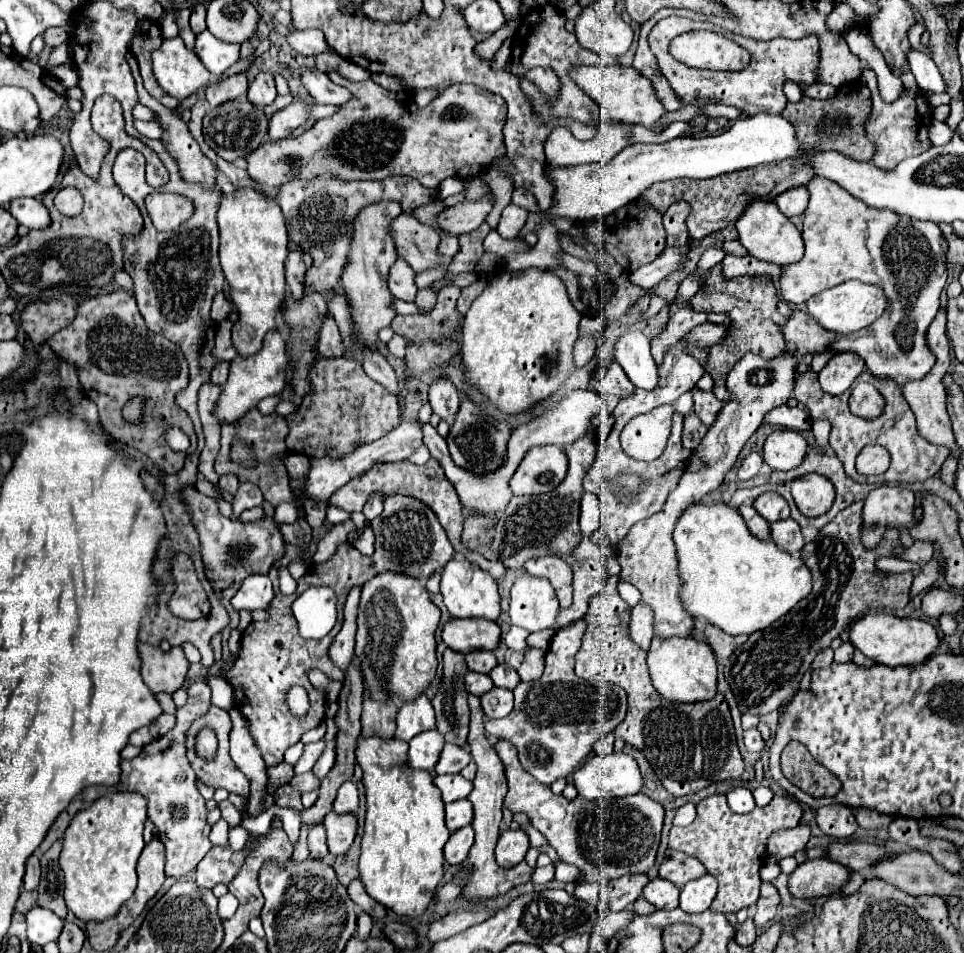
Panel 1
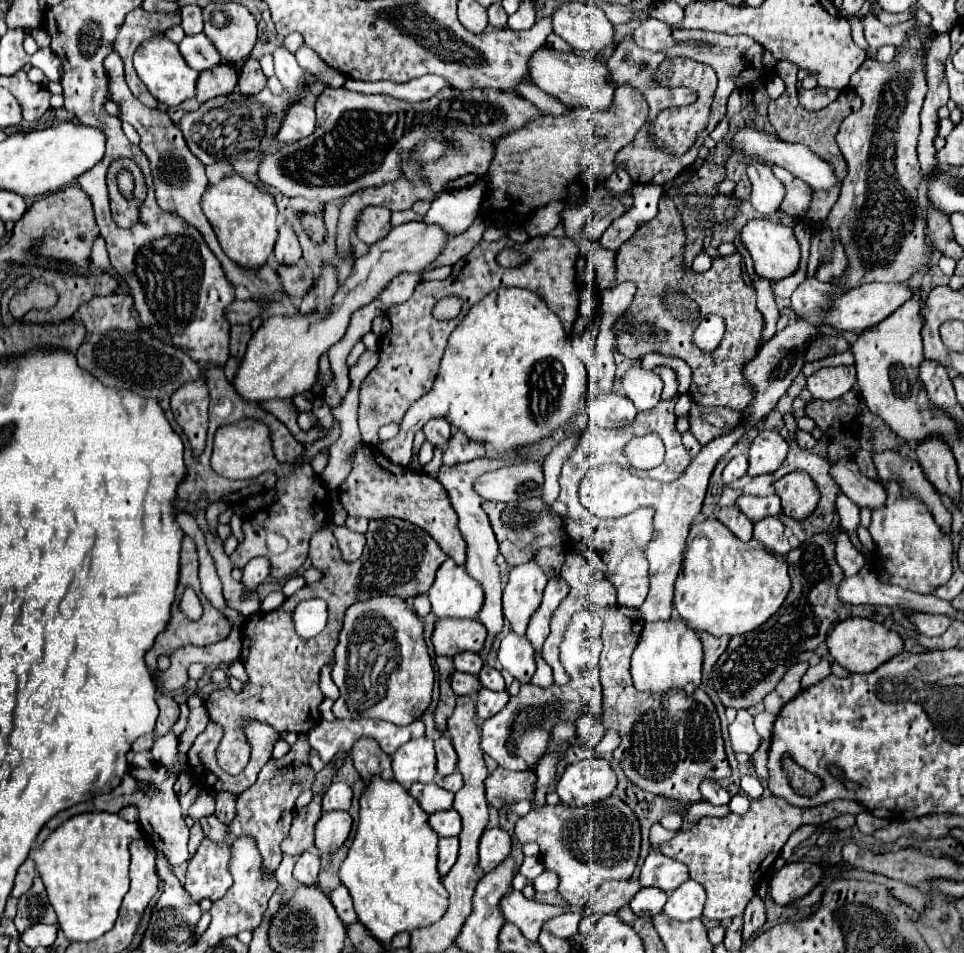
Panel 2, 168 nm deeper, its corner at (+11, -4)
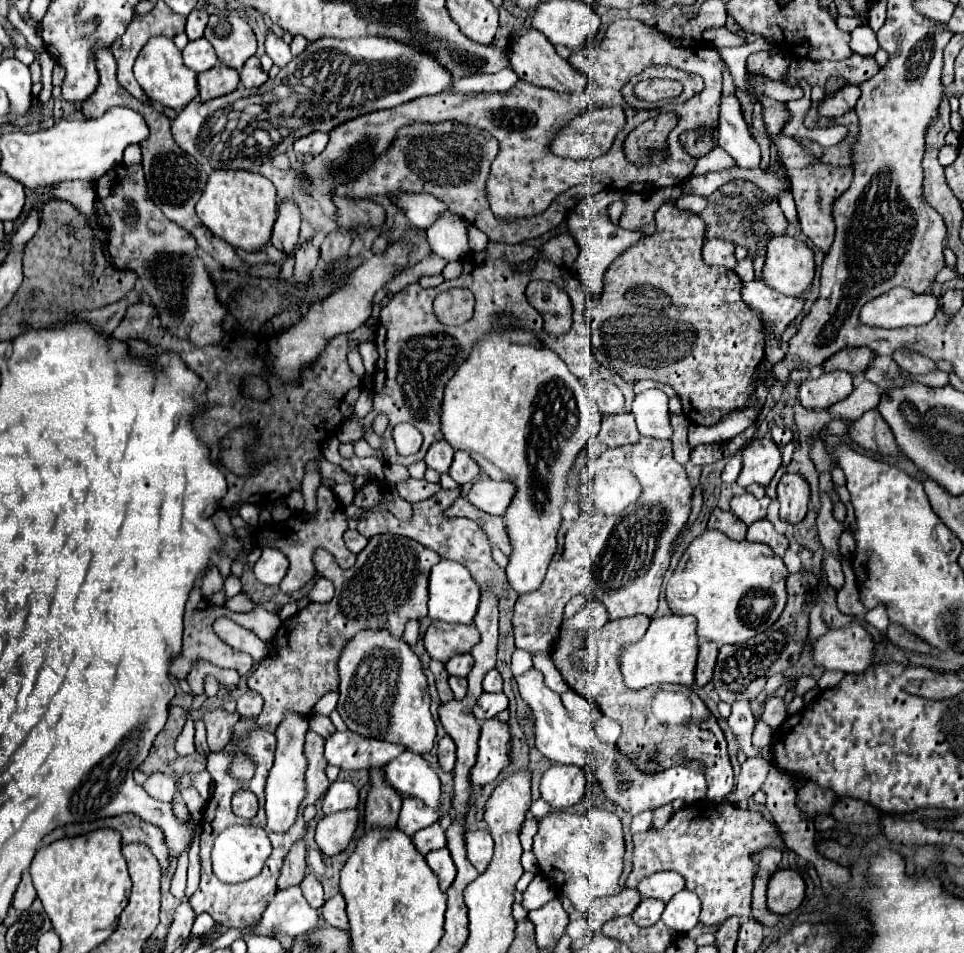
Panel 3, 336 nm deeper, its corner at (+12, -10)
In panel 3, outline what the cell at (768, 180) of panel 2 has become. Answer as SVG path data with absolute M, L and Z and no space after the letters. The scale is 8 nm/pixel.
M737 96L721 98L721 112L719 112L719 146L735 158L741 168L757 168L761 162L759 146L747 130L747 124L741 116Z

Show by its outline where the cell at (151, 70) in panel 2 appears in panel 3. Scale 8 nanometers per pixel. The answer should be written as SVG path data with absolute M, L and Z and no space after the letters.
M155 36L141 48L135 60L135 80L153 102L173 110L185 108L197 96L197 74L183 64L181 50L173 44L171 38L165 36Z

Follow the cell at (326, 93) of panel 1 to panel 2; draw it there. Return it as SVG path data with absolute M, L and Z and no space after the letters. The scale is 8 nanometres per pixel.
M280 46L274 50L274 68L276 68L276 76L282 82L284 90L292 92L292 94L302 94L302 84L304 84L304 72L300 70L300 66L296 66L296 58L294 54Z

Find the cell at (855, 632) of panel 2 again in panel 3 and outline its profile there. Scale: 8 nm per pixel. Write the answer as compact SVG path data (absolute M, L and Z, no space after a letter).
M851 624L851 626L839 628L839 630L829 630L825 636L821 636L815 642L813 652L815 652L815 660L821 666L825 666L827 670L841 670L845 674L861 674L873 664L875 642L861 624Z

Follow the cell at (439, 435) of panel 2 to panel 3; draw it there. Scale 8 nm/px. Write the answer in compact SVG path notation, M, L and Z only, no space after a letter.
M439 440L439 442L431 444L431 448L427 450L425 462L427 462L429 468L433 468L439 474L443 474L443 472L449 470L451 460L453 460L453 454L455 454L455 450L451 448L451 444L447 444L445 440Z

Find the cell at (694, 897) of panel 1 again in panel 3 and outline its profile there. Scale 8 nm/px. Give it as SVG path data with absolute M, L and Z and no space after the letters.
M681 890L667 902L661 920L675 932L689 932L699 924L699 910L699 896L695 896L691 890Z

